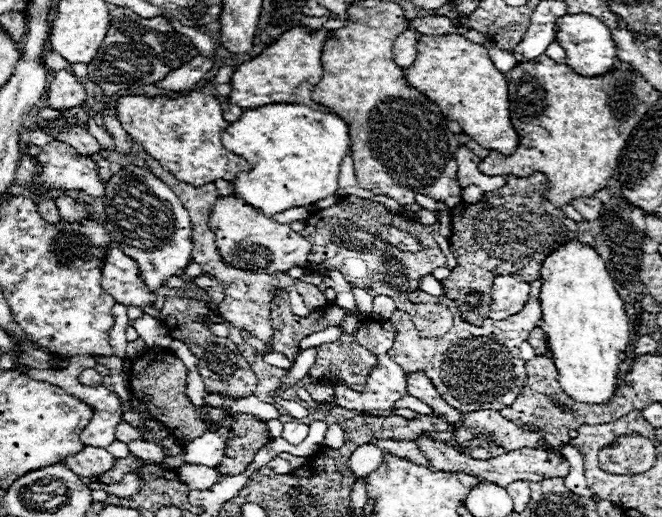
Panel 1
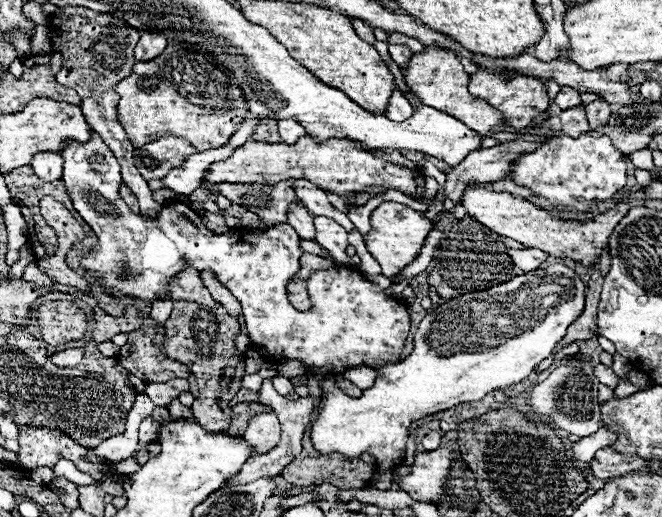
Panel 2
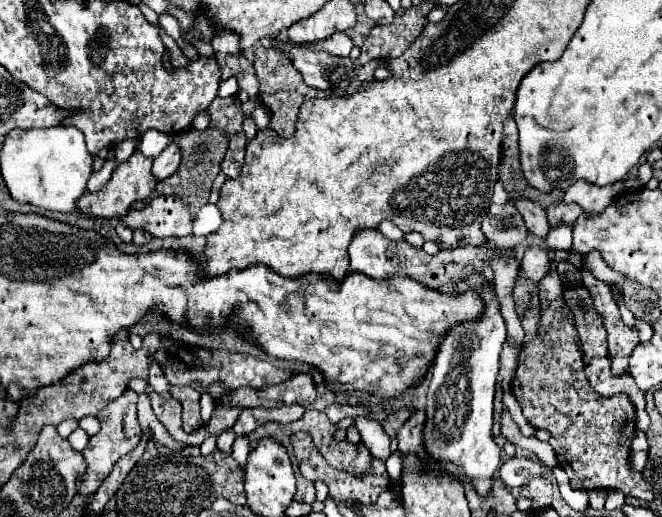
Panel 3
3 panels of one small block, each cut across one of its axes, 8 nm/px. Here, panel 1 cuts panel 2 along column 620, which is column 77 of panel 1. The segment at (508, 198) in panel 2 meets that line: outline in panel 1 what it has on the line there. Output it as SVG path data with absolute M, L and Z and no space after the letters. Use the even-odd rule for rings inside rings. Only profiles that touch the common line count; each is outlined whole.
M56 196L54 198L54 202L56 202L56 208L60 210L60 216L62 218L66 218L68 222L74 222L74 220L82 220L82 218L88 218L88 212L86 212L86 208L82 206L82 204L78 204L74 198L70 198L70 196Z

